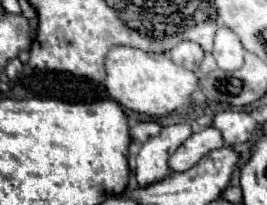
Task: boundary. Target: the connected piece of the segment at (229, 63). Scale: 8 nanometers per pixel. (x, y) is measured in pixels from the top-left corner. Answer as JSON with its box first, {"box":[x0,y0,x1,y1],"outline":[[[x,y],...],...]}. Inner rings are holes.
{"box":[212,28,244,72],"outline":[[[218,28],[212,54],[218,62],[218,68],[228,70],[228,72],[238,70],[244,62],[242,42],[238,42],[238,36],[230,28]]]}

